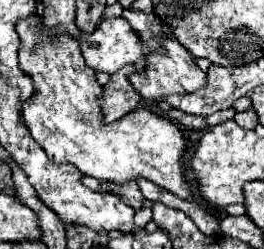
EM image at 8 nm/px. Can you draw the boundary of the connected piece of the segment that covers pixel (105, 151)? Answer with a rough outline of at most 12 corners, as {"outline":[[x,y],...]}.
{"outline":[[24,18],[22,106],[56,164],[194,200],[184,136],[150,108],[104,124],[78,38]]}

